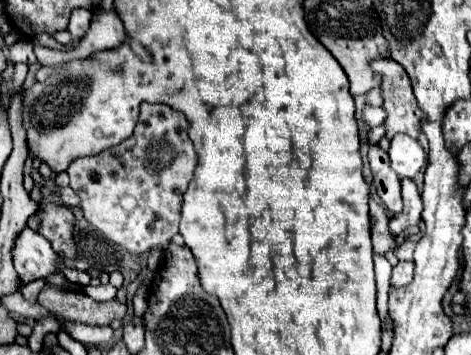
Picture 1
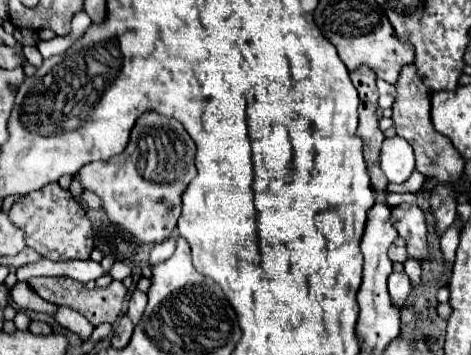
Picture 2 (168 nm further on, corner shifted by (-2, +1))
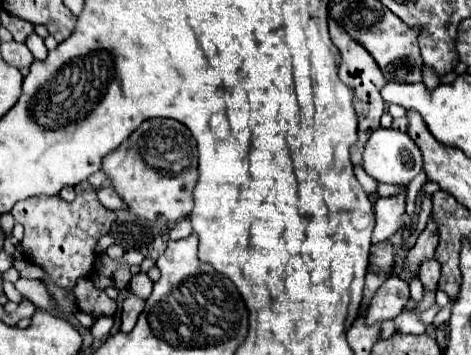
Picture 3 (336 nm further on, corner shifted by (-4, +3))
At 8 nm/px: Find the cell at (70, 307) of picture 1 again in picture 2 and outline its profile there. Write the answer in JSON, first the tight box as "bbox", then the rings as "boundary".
{"bbox":[27,277,127,325],"boundary":[[[33,277],[27,281],[29,287],[39,295],[43,297],[45,301],[49,303],[55,303],[55,305],[65,305],[65,307],[71,307],[75,311],[79,311],[81,315],[85,315],[93,325],[101,325],[101,323],[115,323],[119,313],[121,313],[121,305],[123,305],[123,299],[127,295],[127,289],[121,281],[113,281],[109,287],[101,289],[101,287],[95,287],[95,289],[87,289],[83,283],[75,281],[75,279],[69,279],[69,277]]]}

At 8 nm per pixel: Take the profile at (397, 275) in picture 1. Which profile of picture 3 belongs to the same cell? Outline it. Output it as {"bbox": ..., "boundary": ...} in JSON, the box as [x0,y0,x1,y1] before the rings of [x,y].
{"bbox":[367,275,409,325],"boundary":[[[391,275],[375,293],[369,311],[367,311],[367,325],[373,325],[377,321],[395,319],[405,303],[409,301],[409,285],[399,279],[397,275]]]}

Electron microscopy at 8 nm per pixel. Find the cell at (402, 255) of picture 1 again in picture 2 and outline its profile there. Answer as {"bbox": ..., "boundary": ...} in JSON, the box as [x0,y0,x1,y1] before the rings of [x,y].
{"bbox":[389,237,407,263],"boundary":[[[397,237],[393,241],[393,245],[389,247],[389,259],[395,263],[405,263],[407,261],[407,251],[405,251],[405,241],[401,237]]]}

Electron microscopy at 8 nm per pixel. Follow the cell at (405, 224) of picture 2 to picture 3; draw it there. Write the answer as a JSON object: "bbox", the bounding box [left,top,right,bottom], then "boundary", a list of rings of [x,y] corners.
{"bbox":[419,259,441,291],"boundary":[[[435,259],[423,261],[423,265],[419,267],[419,279],[423,281],[423,285],[427,289],[435,291],[439,277],[441,277],[441,265],[439,265],[439,261],[435,261]]]}

